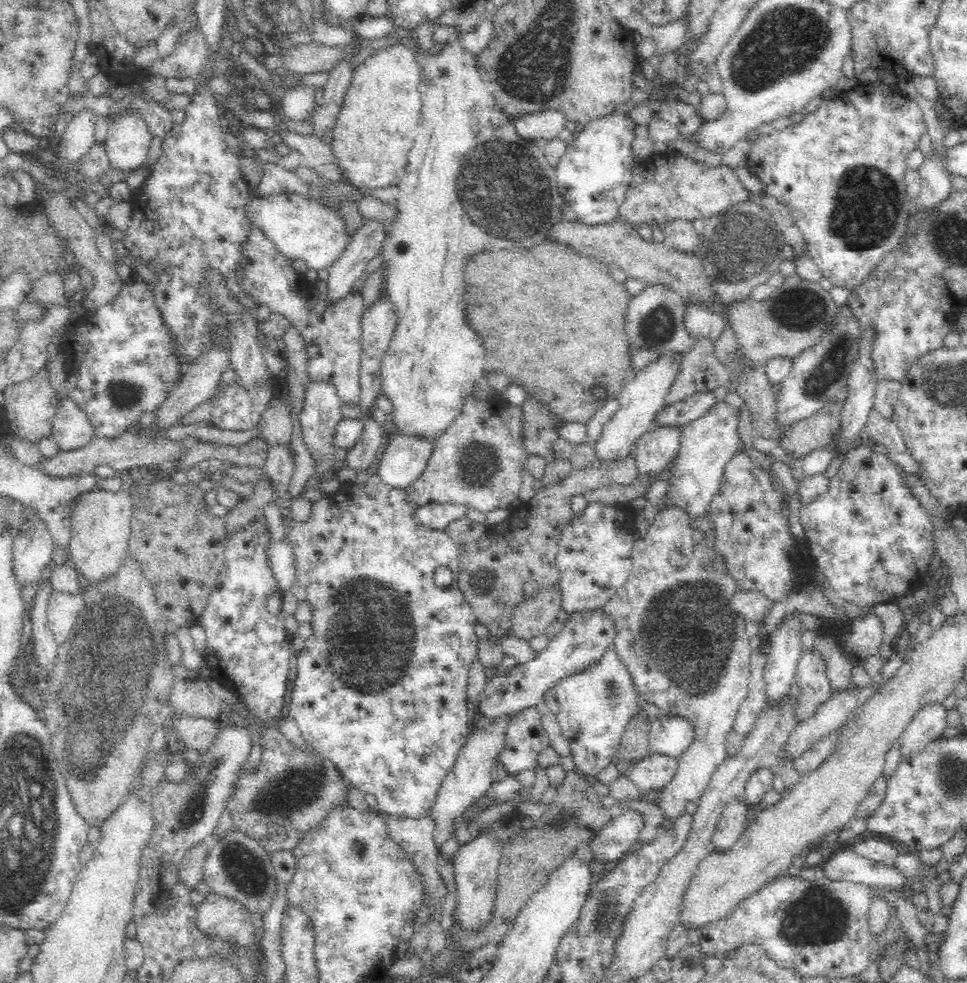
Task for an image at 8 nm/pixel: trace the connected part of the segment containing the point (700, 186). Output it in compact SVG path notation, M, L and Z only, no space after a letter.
M670 149L664 151L658 151L645 158L636 167L633 167L633 177L626 193L625 204L618 210L620 217L628 217L630 221L634 221L634 224L638 225L639 222L650 222L655 220L658 226L665 220L670 219L686 219L694 220L695 218L704 218L714 216L730 208L737 203L750 201L750 191L748 187L744 186L734 169L724 165L716 164L716 166L708 166L706 162L700 162L700 160L694 160L694 158L688 158L686 154L682 154L680 150L673 152Z

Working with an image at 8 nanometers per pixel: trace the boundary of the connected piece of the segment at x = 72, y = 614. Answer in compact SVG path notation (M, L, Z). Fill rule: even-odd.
M52 591L47 596L46 618L47 625L54 640L61 645L70 630L79 623L79 612L82 606L81 595L70 595Z

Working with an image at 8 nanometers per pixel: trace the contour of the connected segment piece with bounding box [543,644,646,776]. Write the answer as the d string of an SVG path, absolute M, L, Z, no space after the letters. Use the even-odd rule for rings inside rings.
M612 644L606 646L598 660L562 678L546 691L543 702L558 720L576 768L582 774L595 776L613 762L622 735L632 721L642 717L646 703L637 690L632 673Z

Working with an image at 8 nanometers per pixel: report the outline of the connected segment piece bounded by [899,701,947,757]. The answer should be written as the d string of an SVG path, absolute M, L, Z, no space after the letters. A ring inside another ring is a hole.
M930 701L920 705L899 738L902 756L909 757L922 750L930 741L940 737L946 726L942 703Z

